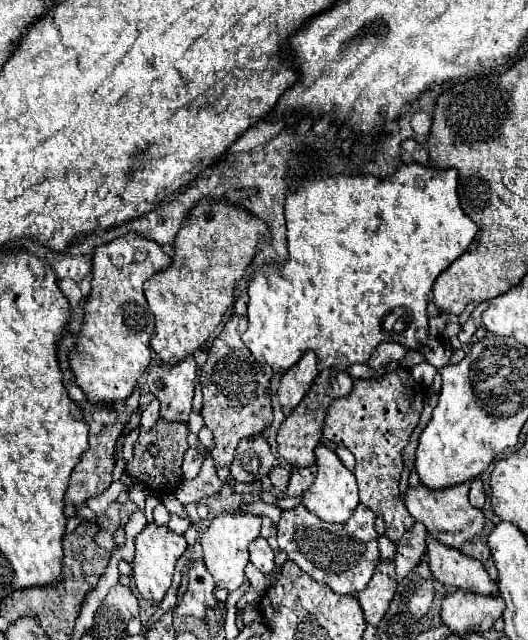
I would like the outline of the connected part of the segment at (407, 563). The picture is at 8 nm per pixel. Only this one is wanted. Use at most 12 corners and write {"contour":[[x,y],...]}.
{"contour":[[419,521],[405,531],[395,555],[395,579],[423,559],[427,529]]}

